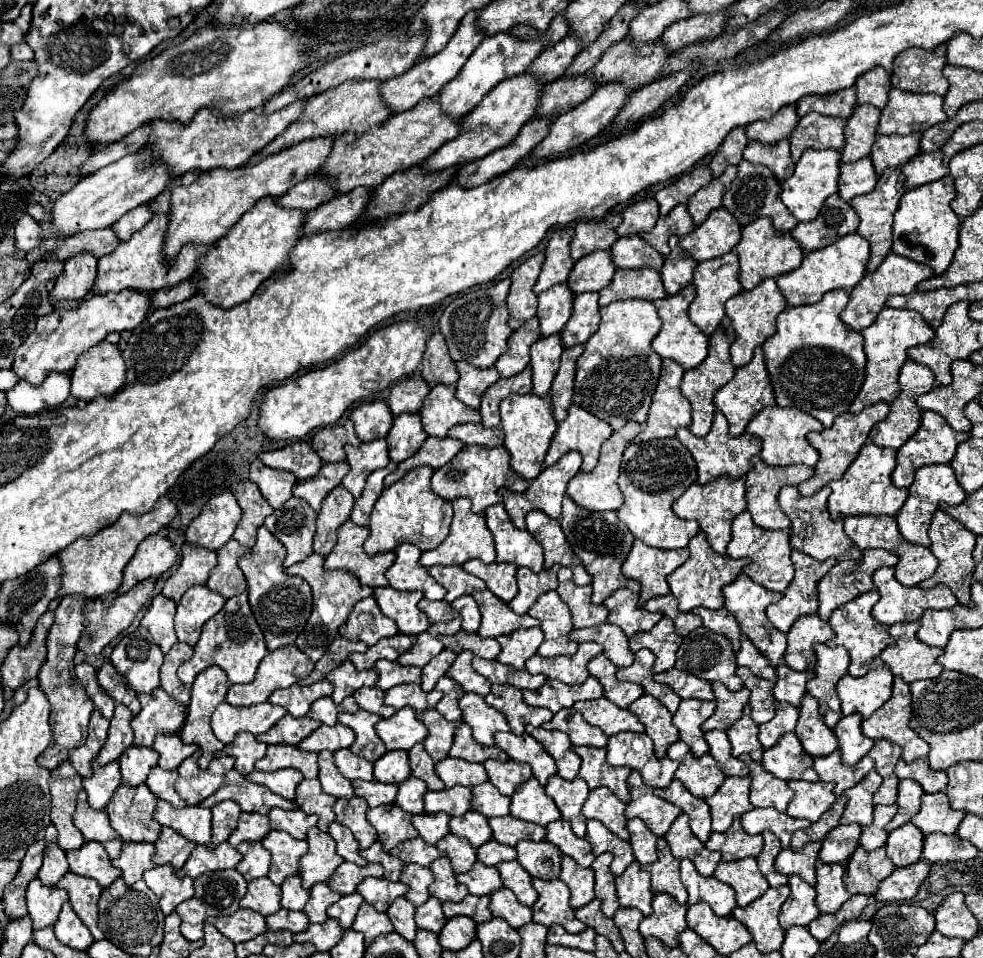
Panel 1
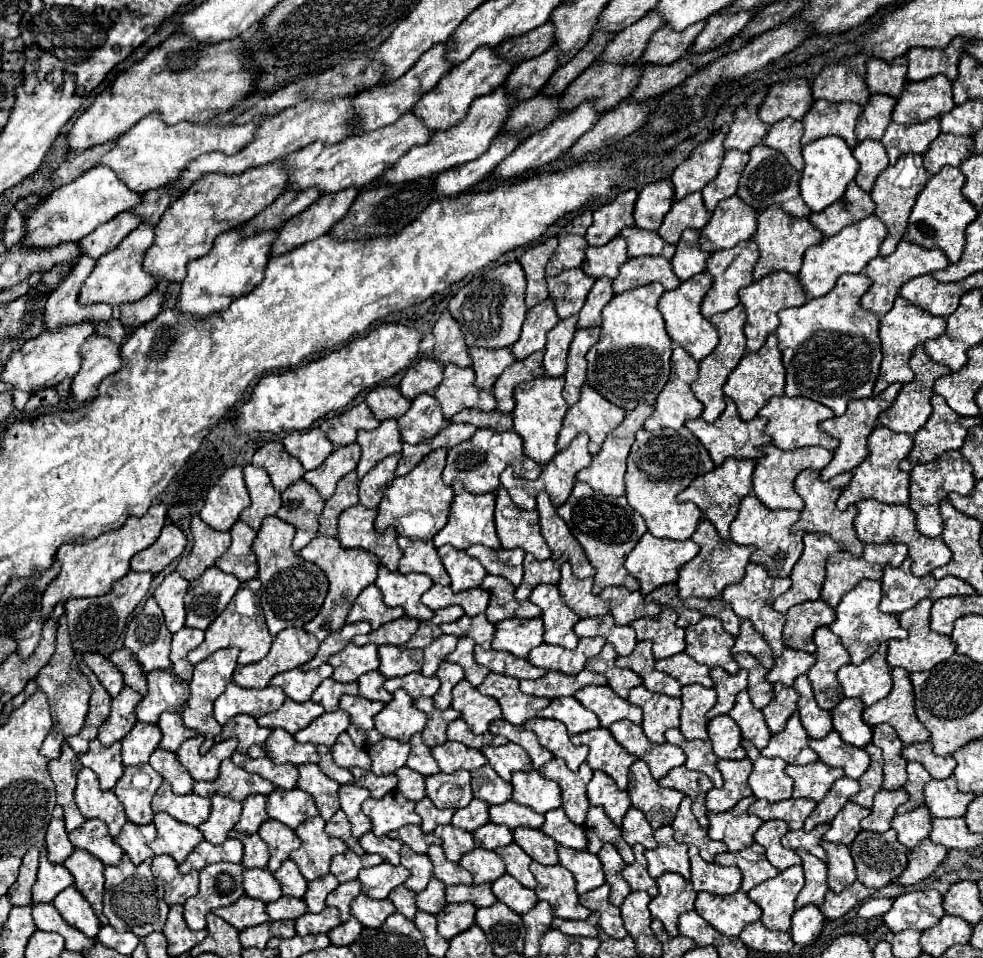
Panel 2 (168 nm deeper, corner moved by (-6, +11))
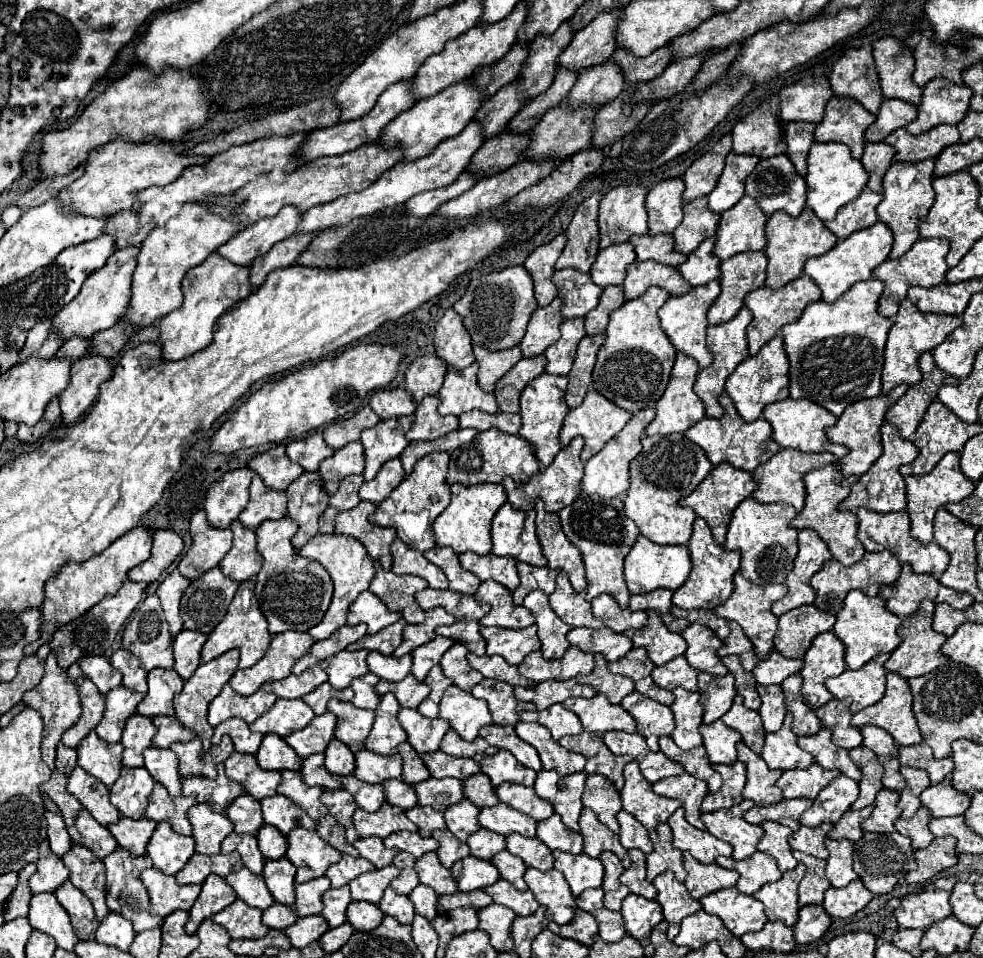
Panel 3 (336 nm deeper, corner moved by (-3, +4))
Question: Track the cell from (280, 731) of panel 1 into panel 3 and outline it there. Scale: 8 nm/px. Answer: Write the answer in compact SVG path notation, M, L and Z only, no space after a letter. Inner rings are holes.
M277 699L273 703L273 707L261 715L255 723L251 723L251 731L257 733L275 733L279 737L287 737L289 733L303 729L311 719L315 717L313 709L309 705L305 705L303 699L293 699L293 701L285 701L285 699Z

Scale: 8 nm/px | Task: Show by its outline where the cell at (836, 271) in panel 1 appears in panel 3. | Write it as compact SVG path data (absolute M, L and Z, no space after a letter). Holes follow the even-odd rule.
M877 221L875 225L855 231L853 235L849 235L847 239L839 241L831 251L827 251L821 257L809 259L805 265L805 273L809 277L815 279L815 283L819 285L819 289L823 291L823 301L835 301L837 297L841 297L845 291L851 289L851 285L859 283L859 281L867 281L873 277L873 269L885 261L891 253L893 247L893 233L891 229Z

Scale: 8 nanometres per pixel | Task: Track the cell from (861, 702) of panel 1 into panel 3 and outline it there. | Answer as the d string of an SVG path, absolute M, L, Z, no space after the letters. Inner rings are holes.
M889 655L873 657L863 669L845 669L841 675L825 681L825 687L837 699L851 699L851 711L857 713L883 697L885 691L885 669L883 663Z

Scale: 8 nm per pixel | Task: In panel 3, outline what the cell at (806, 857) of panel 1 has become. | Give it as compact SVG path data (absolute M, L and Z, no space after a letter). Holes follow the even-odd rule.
M821 823L819 827L805 827L801 825L791 837L789 837L789 845L791 849L797 849L797 851L803 851L803 853L809 853L813 857L819 857L819 859L827 859L827 849L825 849L825 839L827 839L827 833L831 831L831 823Z

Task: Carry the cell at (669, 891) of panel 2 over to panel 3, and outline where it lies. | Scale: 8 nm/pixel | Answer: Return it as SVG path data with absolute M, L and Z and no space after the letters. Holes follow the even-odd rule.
M665 871L665 873L657 875L653 885L657 889L657 901L663 907L663 915L669 921L667 937L675 939L679 933L681 919L697 913L701 909L701 903L697 899L693 899L689 895L687 887L675 879L673 871Z

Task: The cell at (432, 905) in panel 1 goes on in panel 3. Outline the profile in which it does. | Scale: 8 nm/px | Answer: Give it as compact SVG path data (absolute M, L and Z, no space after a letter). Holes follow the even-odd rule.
M417 885L417 887L409 893L409 899L413 901L415 911L417 911L419 915L427 917L429 921L435 919L435 917L443 911L441 905L437 903L437 893L435 893L431 887L427 887L427 885Z

